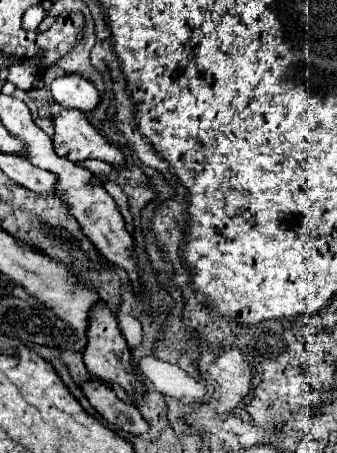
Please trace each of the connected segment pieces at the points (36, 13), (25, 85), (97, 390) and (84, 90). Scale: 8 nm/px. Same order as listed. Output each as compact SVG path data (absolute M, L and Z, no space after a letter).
M34 5L32 9L28 9L24 13L24 17L22 17L22 29L24 31L36 31L44 17L46 17L46 11L40 5Z
M32 60L16 61L16 63L12 63L12 67L8 71L7 81L10 81L18 89L24 89L24 91L33 87L36 73L38 73Z
M90 375L90 379L82 383L82 391L90 399L92 407L114 427L130 435L140 435L148 429L148 423L142 419L138 407L120 399L108 383Z
M64 73L52 81L52 95L64 107L76 107L90 113L100 97L92 83L88 83L80 73Z

